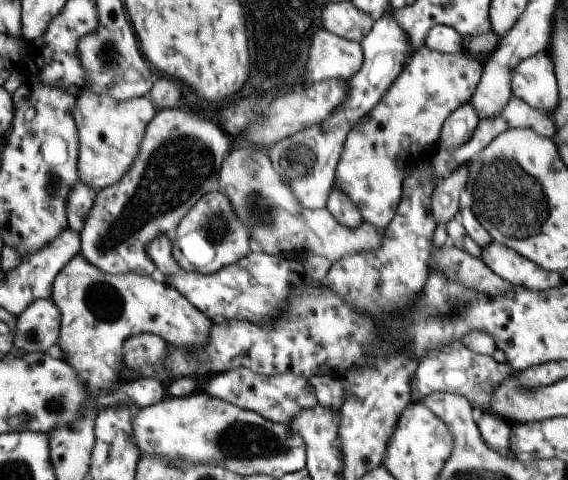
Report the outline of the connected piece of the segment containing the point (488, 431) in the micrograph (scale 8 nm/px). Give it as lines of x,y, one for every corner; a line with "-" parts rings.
483,412
475,420
476,427
482,441
490,448
496,451
504,459
516,459
510,449
508,449
508,437
510,437
510,425
488,412

